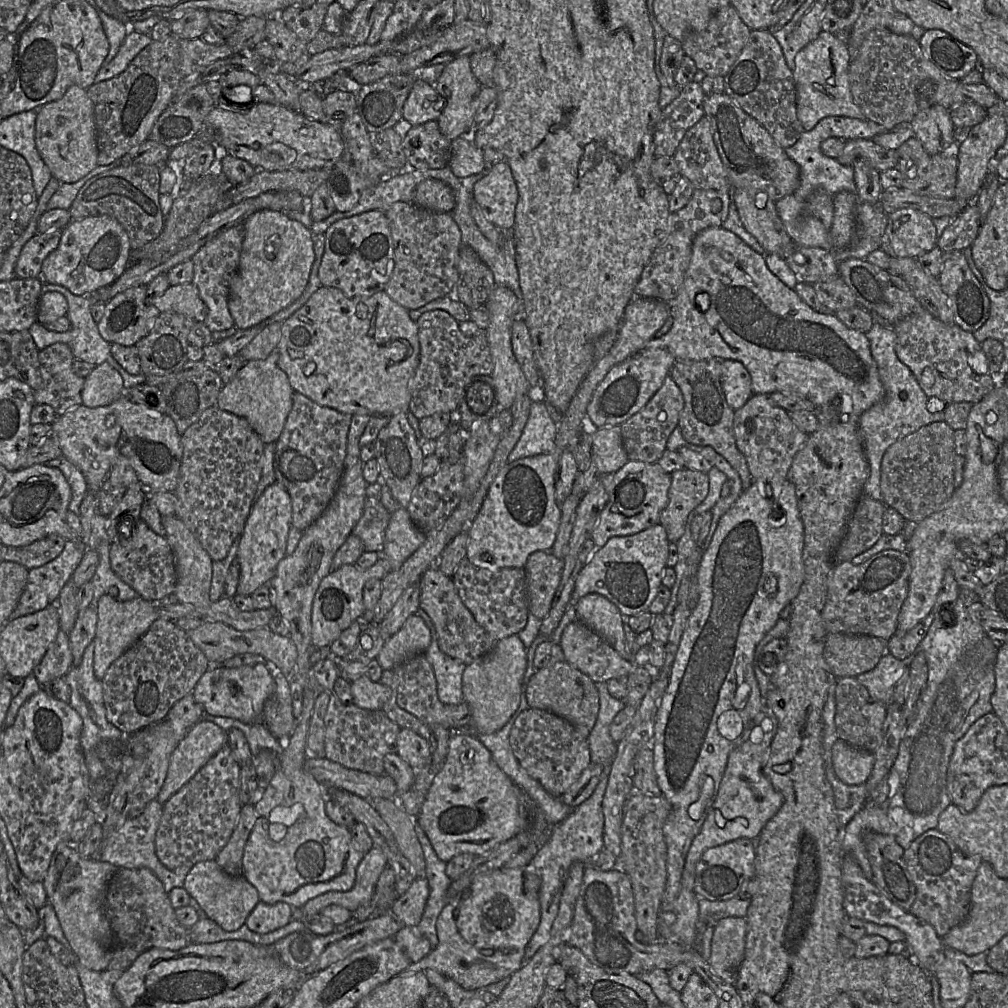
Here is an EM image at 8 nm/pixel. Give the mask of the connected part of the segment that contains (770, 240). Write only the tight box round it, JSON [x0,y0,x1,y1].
[732,189,794,257]

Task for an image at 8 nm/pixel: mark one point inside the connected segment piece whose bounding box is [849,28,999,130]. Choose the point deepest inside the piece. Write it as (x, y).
(891, 81)

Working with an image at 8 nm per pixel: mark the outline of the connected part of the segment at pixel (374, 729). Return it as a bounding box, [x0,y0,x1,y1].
[324,693,401,775]

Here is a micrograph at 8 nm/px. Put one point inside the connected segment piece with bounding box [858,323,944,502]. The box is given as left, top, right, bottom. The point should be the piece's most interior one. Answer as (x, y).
(902, 411)

